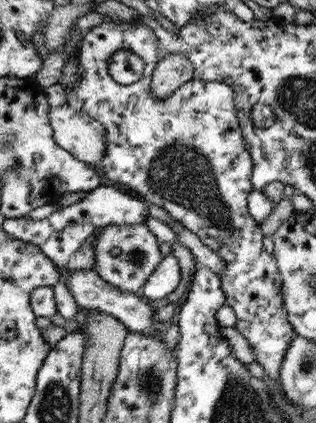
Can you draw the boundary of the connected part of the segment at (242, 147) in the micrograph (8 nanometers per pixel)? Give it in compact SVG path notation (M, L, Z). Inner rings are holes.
M141 18L129 23L109 21L97 25L83 35L78 51L82 70L80 81L65 88L66 102L104 124L108 130L108 156L100 162L102 176L107 183L118 184L118 188L120 183L121 186L128 186L147 204L153 203L165 209L173 220L194 232L228 264L219 277L227 295L227 304L236 316L234 327L248 340L255 355L254 361L263 366L271 381L278 382L279 392L282 392L280 368L293 340L294 329L288 321L284 306L283 278L279 264L273 254L267 254L263 250L263 230L247 210L247 196L253 190L254 163L237 118L239 109L235 106L234 90L224 82L200 80L186 83L172 96L157 98L152 93L152 74L161 59L158 42L160 44L156 31ZM120 50L132 50L145 62L143 76L133 85L123 86L115 82L109 74L110 58Z

